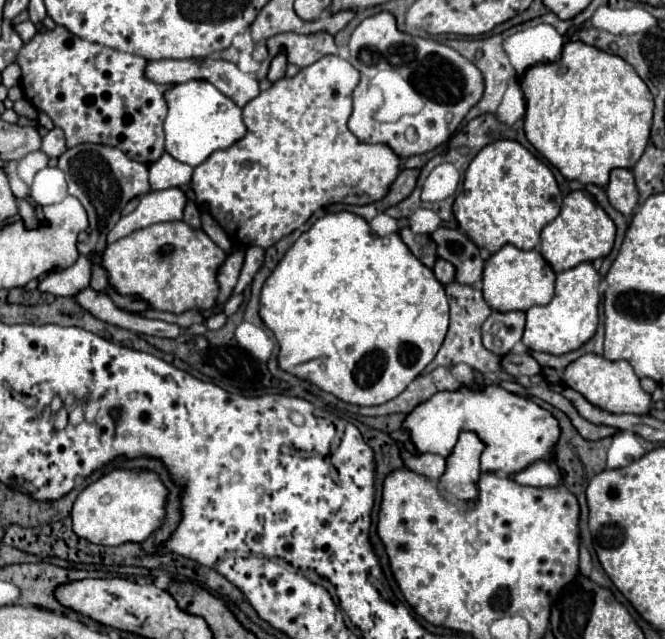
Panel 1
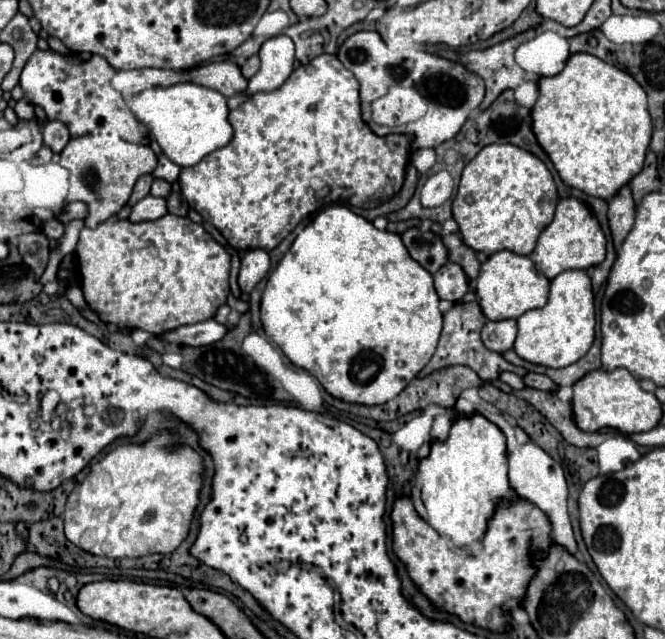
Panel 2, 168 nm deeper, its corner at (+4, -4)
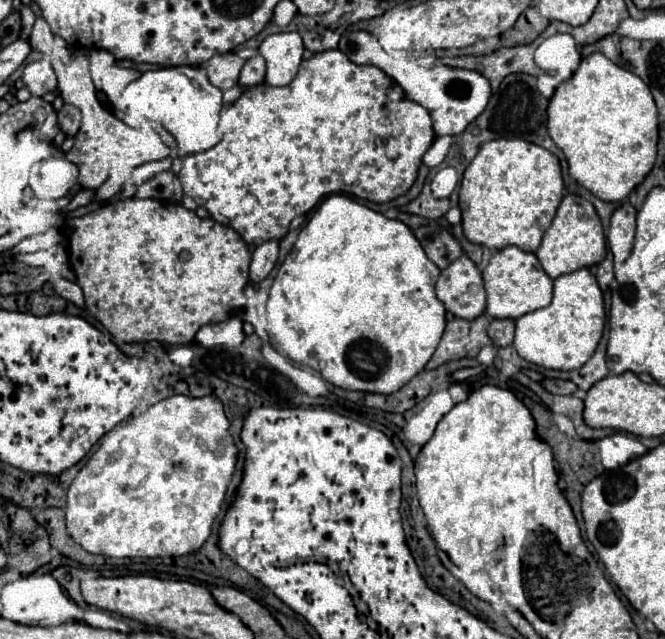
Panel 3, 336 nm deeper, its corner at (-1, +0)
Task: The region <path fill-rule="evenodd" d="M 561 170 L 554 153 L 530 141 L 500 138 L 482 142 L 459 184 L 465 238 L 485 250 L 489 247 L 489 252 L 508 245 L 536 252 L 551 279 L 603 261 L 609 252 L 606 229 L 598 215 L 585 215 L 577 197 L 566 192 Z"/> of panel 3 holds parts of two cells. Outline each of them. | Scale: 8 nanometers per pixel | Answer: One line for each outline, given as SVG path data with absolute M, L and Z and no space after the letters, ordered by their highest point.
M500 138L482 142L477 155L461 173L459 184L458 206L462 213L461 225L465 238L485 250L489 247L489 252L508 245L515 245L523 251L536 252L566 192L561 170L559 159L554 153L530 141Z
M565 192L555 218L551 226L545 230L540 247L536 255L548 277L555 279L566 273L572 273L576 269L591 268L600 263L608 254L608 241L606 240L606 229L598 215L593 217L585 215L581 211L581 205L575 195Z

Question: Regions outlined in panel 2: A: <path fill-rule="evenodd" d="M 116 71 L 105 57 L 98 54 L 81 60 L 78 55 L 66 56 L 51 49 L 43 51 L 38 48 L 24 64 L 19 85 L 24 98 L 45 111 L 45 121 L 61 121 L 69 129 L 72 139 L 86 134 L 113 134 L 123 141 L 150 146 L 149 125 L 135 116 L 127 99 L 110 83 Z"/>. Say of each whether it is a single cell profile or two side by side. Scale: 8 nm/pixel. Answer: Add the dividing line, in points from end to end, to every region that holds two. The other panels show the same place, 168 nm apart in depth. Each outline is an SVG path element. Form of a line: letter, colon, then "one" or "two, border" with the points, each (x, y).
A: one

